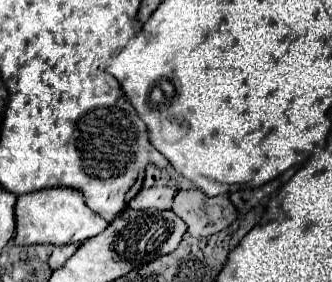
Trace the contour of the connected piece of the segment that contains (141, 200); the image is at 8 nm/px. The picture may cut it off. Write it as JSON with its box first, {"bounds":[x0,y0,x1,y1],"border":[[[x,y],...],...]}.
{"bounds":[129,185,177,209],"border":[[[169,185],[141,189],[137,193],[137,197],[131,199],[129,207],[133,207],[133,209],[171,209],[175,195],[177,195],[177,189],[169,187]]]}

